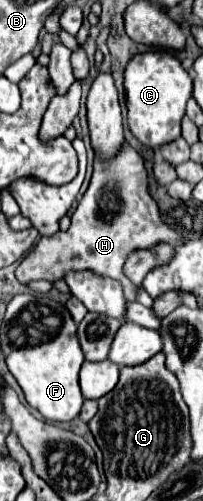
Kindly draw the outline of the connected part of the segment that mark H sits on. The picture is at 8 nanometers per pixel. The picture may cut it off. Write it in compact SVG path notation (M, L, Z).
M124 142L114 158L94 158L94 174L90 186L84 192L76 212L72 214L70 228L66 232L56 232L52 236L40 238L36 248L16 268L16 278L20 284L28 284L32 280L56 282L70 270L92 270L94 274L118 280L124 288L126 300L136 302L138 288L122 272L130 252L138 248L150 250L162 242L180 244L182 240L184 238L176 230L162 222L158 204L148 194L148 174L142 156L130 148L128 142Z

